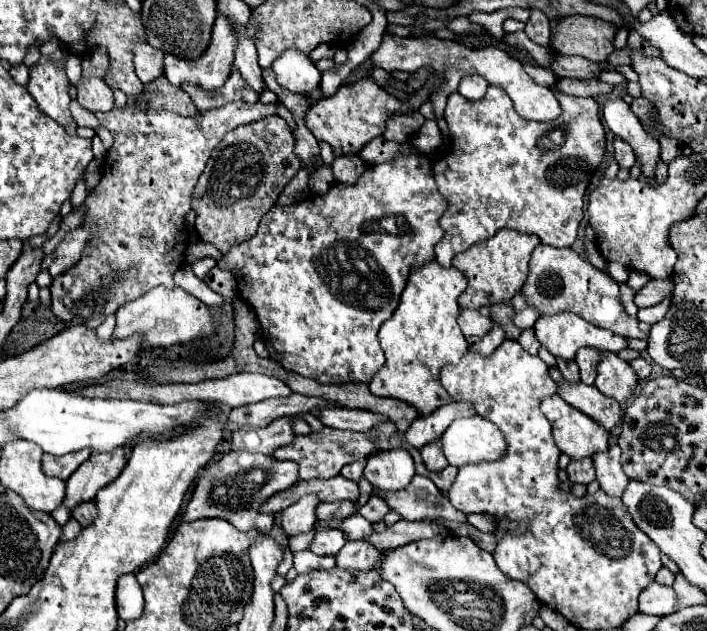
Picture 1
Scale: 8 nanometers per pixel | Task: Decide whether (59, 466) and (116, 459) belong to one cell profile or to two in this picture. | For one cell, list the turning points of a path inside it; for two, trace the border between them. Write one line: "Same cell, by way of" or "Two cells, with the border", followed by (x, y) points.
Two cells, with the border (66, 482), (76, 472), (76, 469), (79, 469), (82, 466), (82, 463), (84, 463), (84, 461), (87, 461), (91, 457), (92, 451)

